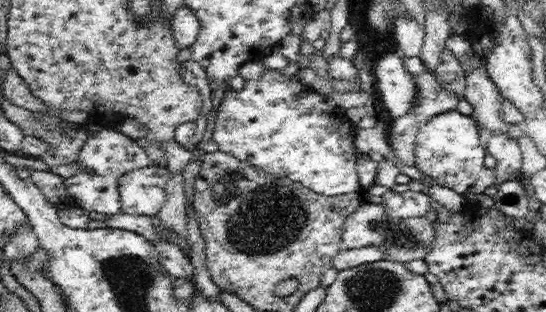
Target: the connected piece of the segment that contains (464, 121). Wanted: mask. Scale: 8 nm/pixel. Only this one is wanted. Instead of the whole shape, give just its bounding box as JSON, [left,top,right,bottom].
[415,110,498,193]

